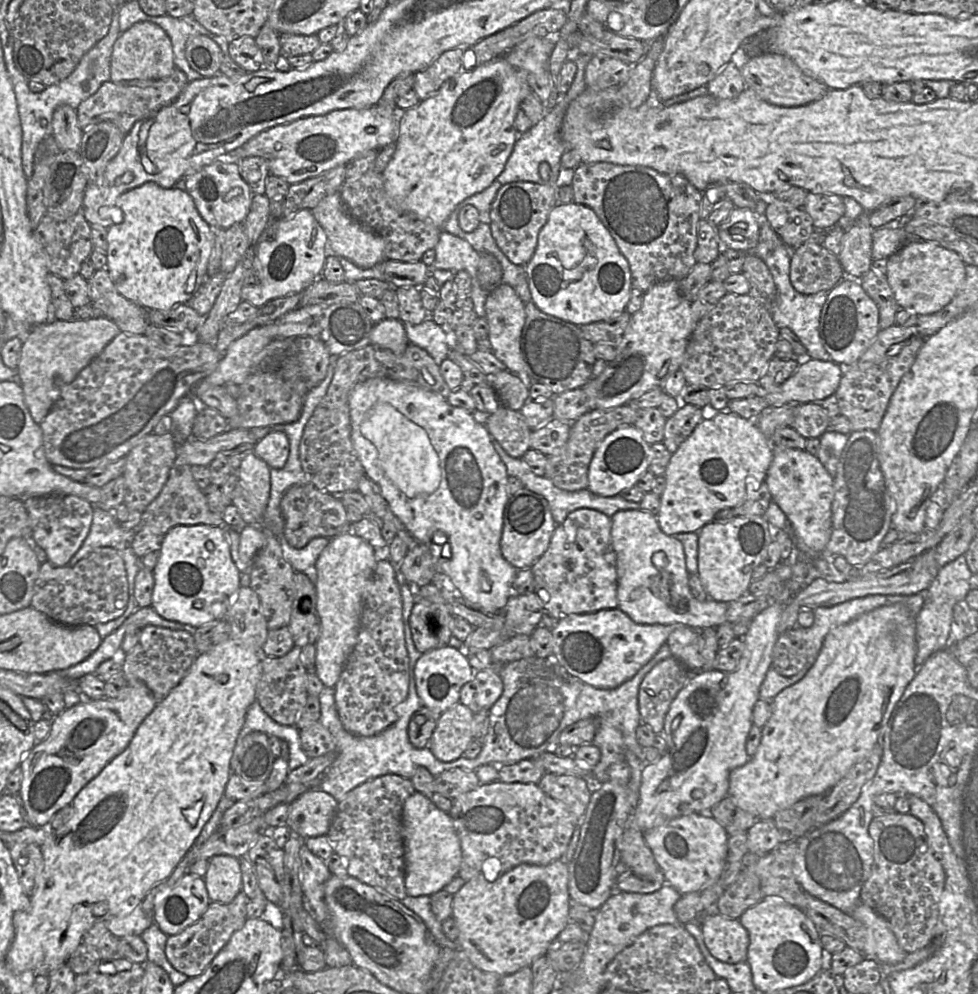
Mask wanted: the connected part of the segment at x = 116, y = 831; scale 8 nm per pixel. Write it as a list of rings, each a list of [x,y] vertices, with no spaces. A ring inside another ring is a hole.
[[[232,638],[220,643],[206,653],[199,654],[181,682],[163,700],[157,703],[154,710],[139,725],[127,748],[112,759],[75,796],[71,803],[73,808],[72,817],[61,827],[53,830],[51,836],[40,847],[42,853],[42,869],[38,876],[35,890],[29,897],[29,909],[26,911],[17,911],[13,915],[15,935],[6,954],[6,964],[10,970],[15,973],[31,970],[35,974],[35,977],[37,975],[48,977],[51,971],[67,963],[68,958],[82,943],[84,934],[95,923],[130,914],[141,904],[146,895],[157,883],[170,878],[177,865],[194,845],[202,829],[216,810],[220,799],[224,796],[229,777],[233,774],[230,761],[238,735],[244,725],[248,708],[257,698],[257,685],[261,676],[261,664],[262,656],[259,656],[253,648],[246,646],[241,640]]]

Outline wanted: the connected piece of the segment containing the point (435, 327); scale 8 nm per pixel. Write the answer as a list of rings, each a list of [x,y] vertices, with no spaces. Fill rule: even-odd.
[[[431,316],[419,324],[403,323],[410,343],[426,350],[440,364],[448,358],[447,329],[443,329]]]

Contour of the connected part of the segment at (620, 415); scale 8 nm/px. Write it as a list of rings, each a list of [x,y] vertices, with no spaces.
[[[626,404],[611,409],[592,409],[591,411],[582,415],[571,425],[569,438],[566,444],[563,447],[555,450],[552,455],[548,456],[545,477],[550,479],[556,487],[562,490],[573,492],[587,489],[589,465],[596,449],[602,443],[605,437],[611,432],[622,426],[634,425],[638,417],[638,410],[643,409],[638,409],[635,406]]]

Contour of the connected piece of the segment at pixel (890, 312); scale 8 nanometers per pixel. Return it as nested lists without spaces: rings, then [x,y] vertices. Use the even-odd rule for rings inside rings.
[[[871,268],[858,281],[878,307],[879,329],[886,329],[895,325],[895,315],[900,306],[895,300],[886,276]]]

